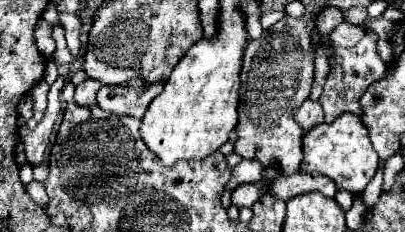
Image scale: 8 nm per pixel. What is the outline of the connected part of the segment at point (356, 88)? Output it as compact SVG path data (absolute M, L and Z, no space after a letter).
M365 36L353 48L337 48L335 58L331 62L331 70L327 74L323 94L319 98L319 104L323 106L323 112L325 112L325 122L331 124L343 112L353 112L359 116L361 114L359 112L361 110L359 108L359 96L367 90L369 84L383 78L385 72L387 72L387 64L377 54L377 36Z

